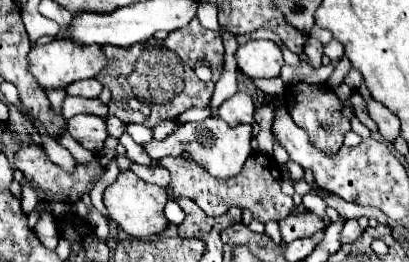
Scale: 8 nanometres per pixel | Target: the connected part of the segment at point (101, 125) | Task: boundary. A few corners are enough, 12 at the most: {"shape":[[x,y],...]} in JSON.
{"shape":[[73,116],[67,132],[87,150],[101,152],[107,124],[101,116]]}

